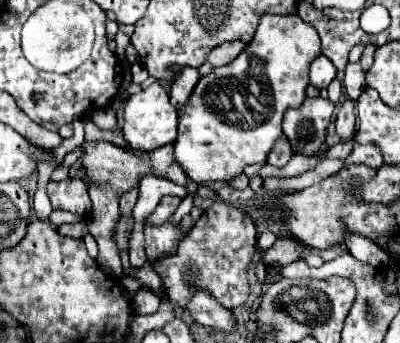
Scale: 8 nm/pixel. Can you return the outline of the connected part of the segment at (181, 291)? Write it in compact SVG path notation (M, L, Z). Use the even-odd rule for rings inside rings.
M214 202L190 230L188 238L180 242L176 258L152 260L152 270L162 278L168 298L186 308L194 288L208 288L208 292L228 310L242 306L248 298L248 264L256 244L254 220L242 206Z

